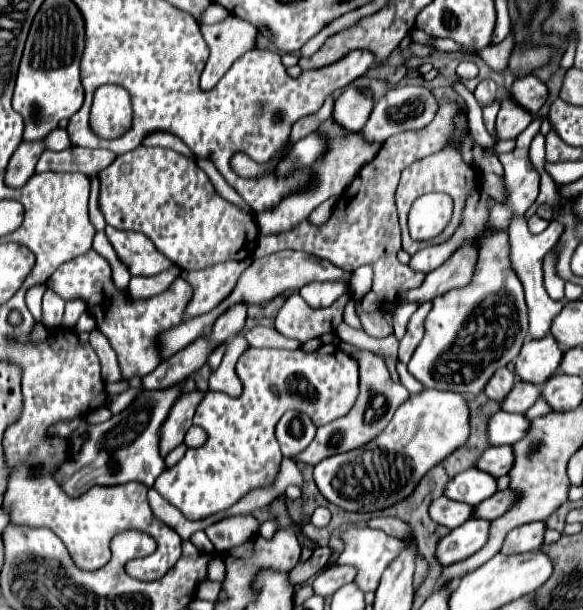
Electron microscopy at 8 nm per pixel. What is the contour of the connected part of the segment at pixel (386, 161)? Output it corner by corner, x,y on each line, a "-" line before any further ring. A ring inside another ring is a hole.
442,98
442,108
438,110
436,118
432,120
432,124
428,124
426,128
422,130
408,130
408,132
400,132
396,136
390,136
382,150
378,152
378,156
368,162
354,178
354,182
344,190
344,194
340,196
330,220
324,224
324,226
312,226
308,220
306,222
300,222
294,230
288,230
288,232
282,232
282,234
274,234
274,236
264,236
258,240
258,246
254,250
254,256
266,256
266,254
274,254
278,250
286,250
286,248
292,248
292,250
302,250
302,252
308,252
312,256
318,256
318,258
328,258
330,262
334,262
336,266
344,268
344,270
356,270
358,266
362,264
372,264
374,266
374,292
380,300
396,300
402,292
410,290
410,288
418,288
422,282
424,282
424,272
414,272
410,270
408,266
402,266
398,260
396,260
396,252
400,250
400,226
398,226
398,210
396,210
396,188
398,188
398,180
400,180
400,174
406,166
410,166
412,162
420,160
422,156
428,156
428,154
434,154
438,152
444,142
450,137
458,136
460,138
460,147
462,152
462,159
467,164
472,164
474,168
478,169
480,174
490,174
494,173
496,175
502,176
504,174
504,169
497,156
484,156
482,154
482,148
472,140
472,135
470,133
469,127
466,132
458,132
458,129
454,127
452,118
458,110
462,110
458,104

